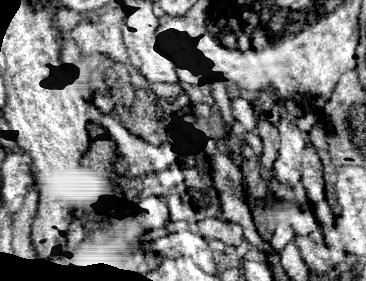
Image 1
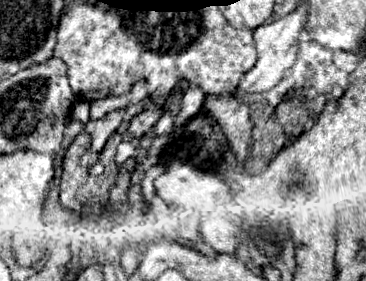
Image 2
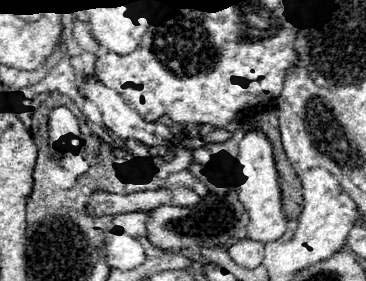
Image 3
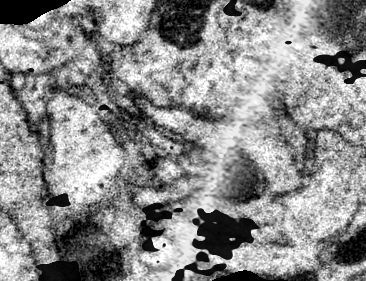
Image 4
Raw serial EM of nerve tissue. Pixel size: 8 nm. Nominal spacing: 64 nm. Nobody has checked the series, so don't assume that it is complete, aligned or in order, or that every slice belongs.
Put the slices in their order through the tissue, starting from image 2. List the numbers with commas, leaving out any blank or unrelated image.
2, 1, 3, 4

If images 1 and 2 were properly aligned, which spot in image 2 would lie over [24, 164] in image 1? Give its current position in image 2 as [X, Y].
[351, 211]

